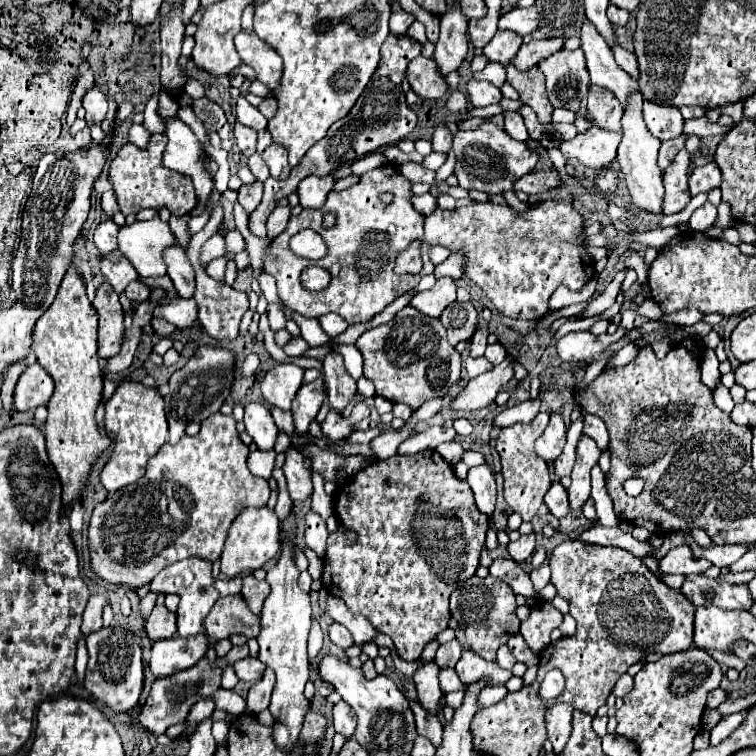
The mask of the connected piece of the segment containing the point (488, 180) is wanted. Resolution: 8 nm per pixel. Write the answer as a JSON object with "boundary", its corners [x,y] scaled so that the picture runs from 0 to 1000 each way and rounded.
{"boundary":[[[642,160],[628,171],[604,173],[599,179],[599,200],[604,208],[602,234],[607,237],[607,247],[618,253],[631,250],[652,258],[676,253],[679,242],[692,231],[702,229],[713,213],[713,202],[708,197],[702,197],[697,189],[676,184],[663,168],[649,160]]]}

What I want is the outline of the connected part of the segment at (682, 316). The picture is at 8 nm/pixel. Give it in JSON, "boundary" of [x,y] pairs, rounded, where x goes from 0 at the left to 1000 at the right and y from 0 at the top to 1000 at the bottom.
{"boundary":[[[901,409],[896,414],[888,414],[888,417],[877,417],[874,427],[882,427],[882,425],[890,425],[890,427],[898,427],[898,430],[917,430],[922,425],[930,422],[930,414],[922,411],[922,409]]]}

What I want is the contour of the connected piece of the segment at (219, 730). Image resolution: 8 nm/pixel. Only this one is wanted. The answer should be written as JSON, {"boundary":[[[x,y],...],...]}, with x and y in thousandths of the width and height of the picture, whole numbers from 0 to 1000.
{"boundary":[[[283,954],[280,959],[280,972],[286,983],[291,987],[298,987],[300,983],[303,960],[299,954]]]}

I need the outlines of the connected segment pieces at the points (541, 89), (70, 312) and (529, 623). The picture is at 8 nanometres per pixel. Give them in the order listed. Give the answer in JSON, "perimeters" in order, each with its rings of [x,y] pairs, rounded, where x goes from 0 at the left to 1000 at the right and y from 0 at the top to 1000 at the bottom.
{"perimeters":[[[[671,86],[671,107],[679,112],[679,118],[684,118],[689,134],[710,149],[713,160],[724,165],[729,160],[731,142],[724,131],[721,104],[713,89],[705,89],[700,94],[684,94],[679,86]]],[[[91,353],[86,369],[81,372],[73,398],[49,425],[41,464],[73,507],[73,517],[62,533],[65,549],[60,557],[60,583],[65,610],[83,644],[81,665],[89,673],[97,663],[112,655],[115,634],[126,610],[147,589],[144,575],[126,557],[136,512],[128,470],[128,414],[123,411],[112,390],[112,377],[97,353]]],[[[716,795],[702,803],[700,819],[689,824],[689,837],[705,864],[713,864],[726,853],[726,840],[742,827],[742,821],[745,811],[737,808],[726,795]]]]}

